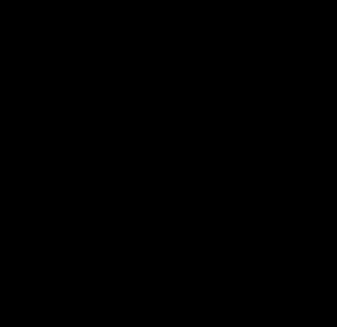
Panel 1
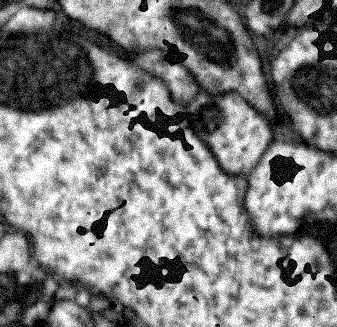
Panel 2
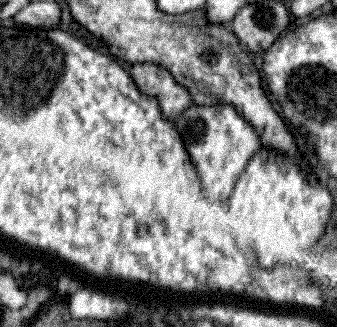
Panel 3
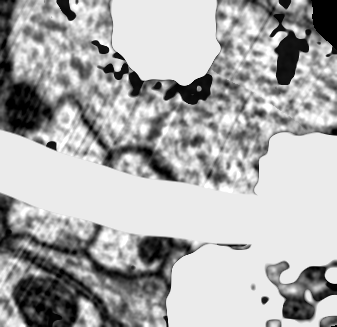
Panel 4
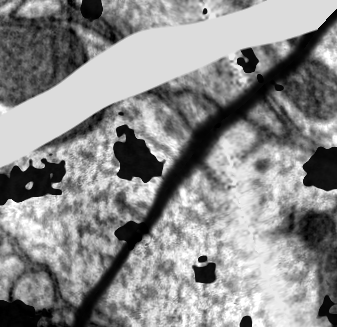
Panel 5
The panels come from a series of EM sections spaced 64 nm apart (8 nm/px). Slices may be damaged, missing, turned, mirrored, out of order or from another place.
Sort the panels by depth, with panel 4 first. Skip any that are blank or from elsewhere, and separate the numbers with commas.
4, 3, 5, 2

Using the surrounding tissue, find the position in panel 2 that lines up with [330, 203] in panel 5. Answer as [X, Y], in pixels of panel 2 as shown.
[335, 211]

